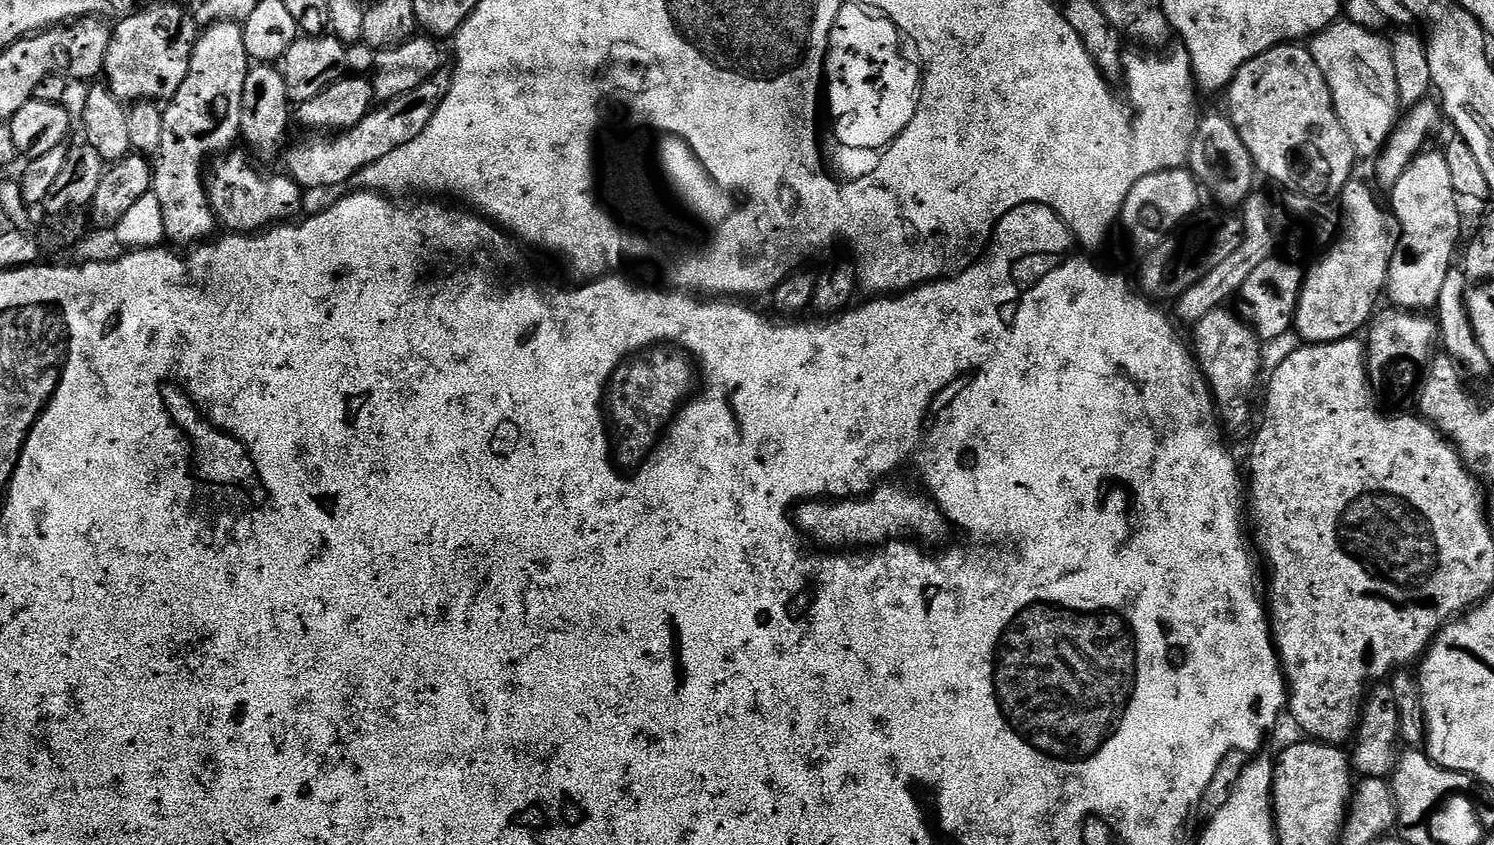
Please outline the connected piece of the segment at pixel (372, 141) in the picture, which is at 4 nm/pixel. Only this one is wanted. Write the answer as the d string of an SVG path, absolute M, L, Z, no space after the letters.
M447 70L435 72L426 82L414 86L414 90L406 90L406 94L398 94L398 98L385 100L372 111L365 114L362 122L353 128L345 128L343 132L335 134L308 134L305 140L289 147L287 175L292 181L305 190L311 188L336 188L348 179L355 177L363 168L370 166L370 162L378 162L378 158L386 158L398 146L406 146L406 142L414 142L430 118L442 106L446 94L452 85L453 73Z

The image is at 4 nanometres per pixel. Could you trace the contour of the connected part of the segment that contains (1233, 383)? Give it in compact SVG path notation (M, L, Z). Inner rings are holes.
M1225 306L1210 310L1191 329L1194 355L1204 373L1216 401L1218 416L1225 425L1240 428L1252 412L1252 391L1256 388L1256 375L1260 372L1262 341L1244 317Z

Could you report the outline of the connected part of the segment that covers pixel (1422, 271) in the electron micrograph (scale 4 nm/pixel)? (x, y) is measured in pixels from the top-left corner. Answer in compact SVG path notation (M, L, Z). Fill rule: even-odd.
M1425 150L1421 152L1419 156L1416 156L1415 159L1412 160L1412 164L1402 174L1402 178L1398 178L1398 182L1391 185L1390 192L1392 192L1392 208L1390 204L1390 212L1394 217L1395 223L1398 225L1398 243L1396 245L1396 252L1392 255L1390 270L1388 271L1387 299L1392 299L1389 301L1391 301L1395 307L1405 310L1435 309L1438 296L1442 294L1442 286L1446 282L1446 274L1450 274L1450 270L1454 266L1455 260L1452 259L1456 256L1456 247L1460 244L1460 204L1462 205L1461 197L1457 196L1454 190L1454 181L1450 178L1450 165L1446 162L1443 151L1436 150L1436 152L1431 152L1431 150Z

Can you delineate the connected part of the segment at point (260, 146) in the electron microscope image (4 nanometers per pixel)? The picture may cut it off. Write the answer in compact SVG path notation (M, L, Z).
M253 63L246 74L246 87L242 90L240 119L240 135L247 151L257 161L272 160L280 151L281 155L286 148L284 139L288 136L288 119L291 121L293 116L294 108L286 94L286 82L282 78L279 67Z

